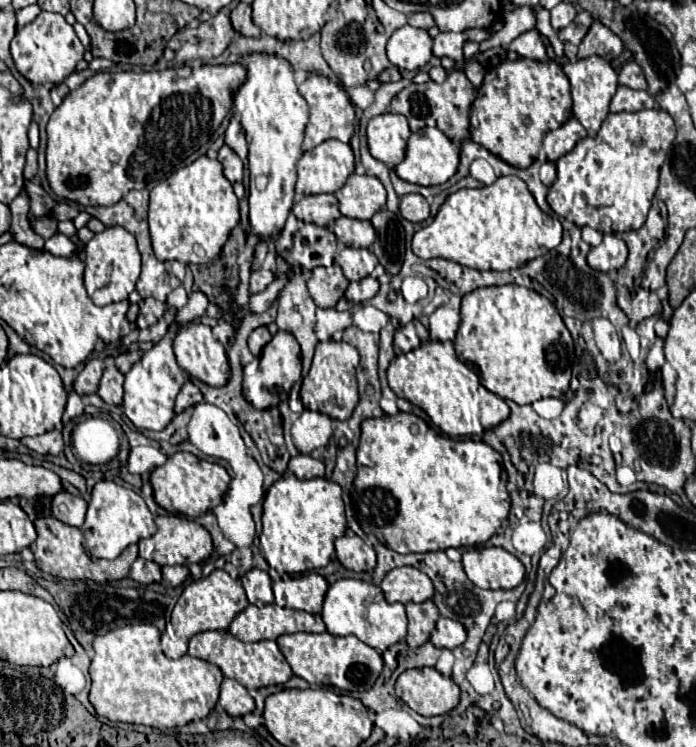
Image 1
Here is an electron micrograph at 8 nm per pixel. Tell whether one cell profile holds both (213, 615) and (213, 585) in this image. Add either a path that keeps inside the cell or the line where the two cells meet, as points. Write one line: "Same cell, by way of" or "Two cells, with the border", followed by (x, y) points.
Same cell, by way of (208, 603)

